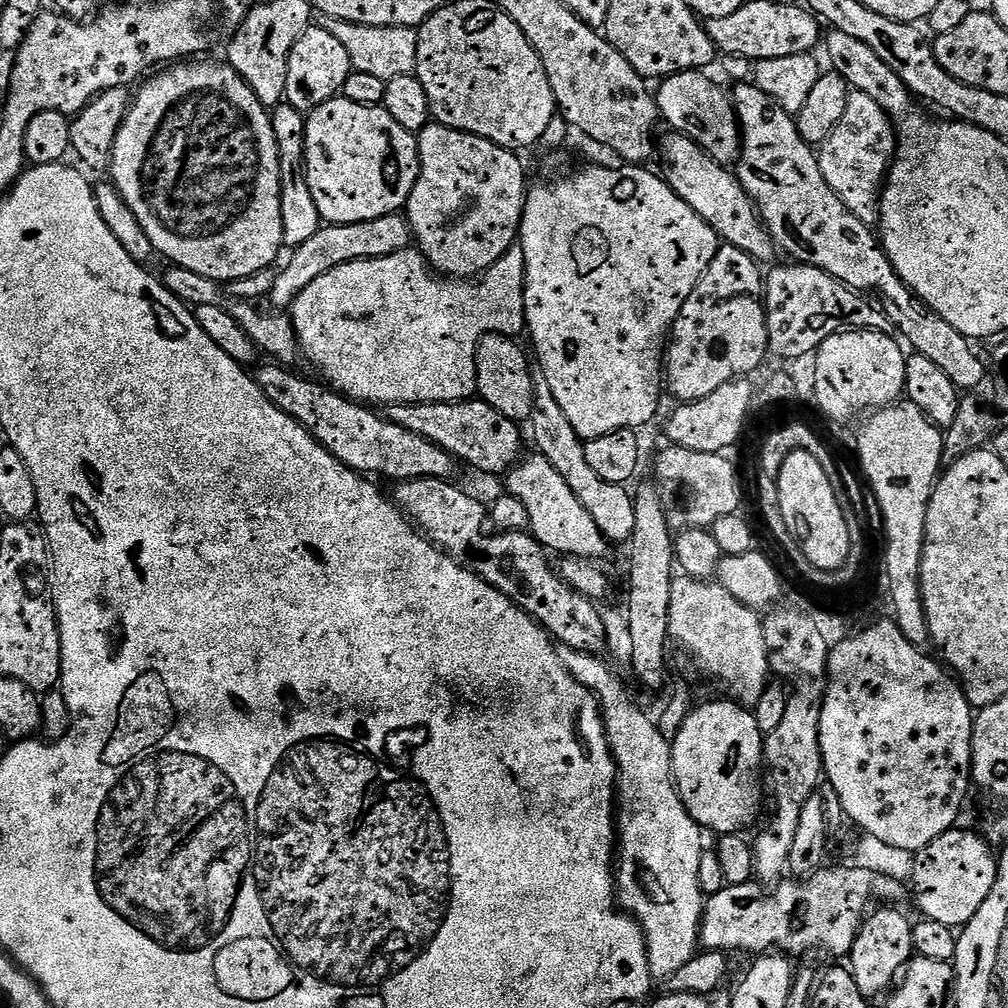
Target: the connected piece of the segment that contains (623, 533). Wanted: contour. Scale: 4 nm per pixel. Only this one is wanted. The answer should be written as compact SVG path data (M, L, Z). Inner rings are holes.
M536 366L532 369L532 377L534 378L534 406L530 425L532 424L532 440L536 443L535 451L544 456L546 462L550 462L550 466L554 466L558 474L562 474L562 478L566 478L566 486L570 486L578 502L582 502L582 506L590 510L590 518L598 522L598 530L602 530L602 534L608 541L631 540L634 534L634 510L636 509L633 493L627 492L629 489L623 484L606 482L606 478L598 478L598 473L591 468L590 462L586 462L584 441L576 433L574 426L570 426L562 406L558 406L558 398L554 398L554 390L550 390L550 382L546 382L546 374L542 374L540 367Z

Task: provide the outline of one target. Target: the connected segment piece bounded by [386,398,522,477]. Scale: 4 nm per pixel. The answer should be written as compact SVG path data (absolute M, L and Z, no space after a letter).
M473 398L471 400L459 400L458 402L430 402L429 404L390 404L387 405L386 415L393 420L402 430L410 430L412 434L422 434L430 442L442 446L457 461L469 464L488 476L503 477L521 459L520 453L520 428L515 420L506 418L506 414L498 414L494 406L490 406L484 400Z

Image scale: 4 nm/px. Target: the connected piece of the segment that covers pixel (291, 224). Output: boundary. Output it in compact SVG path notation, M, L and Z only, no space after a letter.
M286 102L271 109L274 138L278 142L278 162L280 163L280 201L282 202L282 238L284 248L291 250L302 246L309 238L314 238L322 227L318 206L314 206L314 194L310 194L310 182L304 169L304 151L306 150L306 116L294 110Z

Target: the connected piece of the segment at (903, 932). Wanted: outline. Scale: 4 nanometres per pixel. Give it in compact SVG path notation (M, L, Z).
M877 907L865 920L858 938L854 938L854 946L850 953L850 971L854 982L858 982L858 990L866 994L884 991L887 993L897 983L901 973L907 969L909 960L913 959L913 921L908 920L907 914L899 912L896 908L899 907Z

